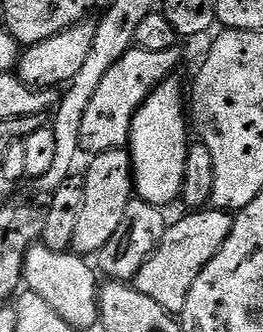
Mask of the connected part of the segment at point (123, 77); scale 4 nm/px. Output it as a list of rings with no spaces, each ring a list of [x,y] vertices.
[[[131,48],[99,83],[91,104],[83,116],[81,149],[89,155],[96,155],[112,149],[123,149],[129,144],[131,127],[141,104],[153,94],[157,85],[164,84],[174,76],[177,64],[181,61],[180,48],[167,51],[143,51]]]

